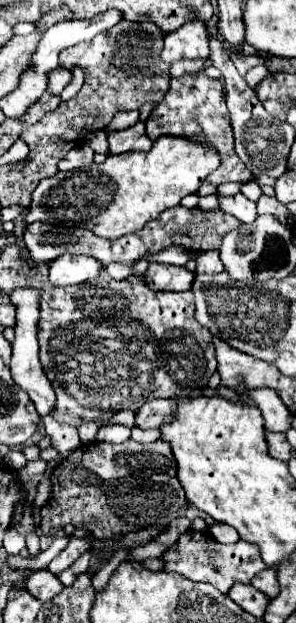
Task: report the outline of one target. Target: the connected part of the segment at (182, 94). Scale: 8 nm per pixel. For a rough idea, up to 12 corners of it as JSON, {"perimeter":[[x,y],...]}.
{"perimeter":[[172,78],[146,134],[204,138],[222,156],[212,184],[252,180],[234,152],[224,86]]}

